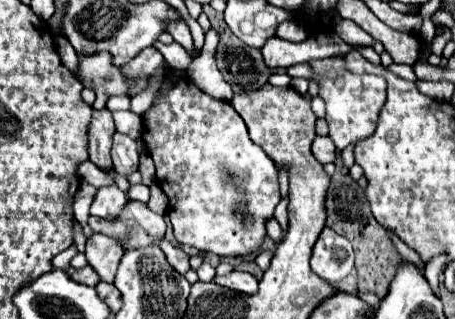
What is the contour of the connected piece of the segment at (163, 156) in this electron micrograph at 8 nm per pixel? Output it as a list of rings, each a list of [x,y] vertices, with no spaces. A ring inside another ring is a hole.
[[[183,77],[169,87],[165,97],[157,97],[151,109],[143,115],[143,125],[143,141],[147,153],[155,161],[157,183],[169,197],[169,219],[175,239],[215,255],[237,257],[257,251],[265,237],[265,221],[273,217],[273,211],[281,201],[279,181],[273,161],[269,161],[267,153],[251,141],[241,115],[231,103],[209,97],[197,89],[191,79]]]

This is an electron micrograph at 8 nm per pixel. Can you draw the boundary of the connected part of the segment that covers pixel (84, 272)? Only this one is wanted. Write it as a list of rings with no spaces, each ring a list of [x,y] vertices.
[[[89,265],[83,267],[83,269],[73,269],[73,267],[69,267],[67,273],[69,273],[69,277],[71,277],[73,281],[77,281],[77,283],[85,283],[85,285],[91,285],[91,287],[95,287],[95,285],[99,283],[99,275],[97,275]]]

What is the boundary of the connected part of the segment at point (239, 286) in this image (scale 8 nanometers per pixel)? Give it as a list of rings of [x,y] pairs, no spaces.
[[[231,271],[229,275],[215,277],[213,281],[217,285],[223,285],[227,289],[233,289],[233,291],[239,291],[239,293],[247,293],[247,295],[257,293],[257,285],[259,285],[259,281],[247,271]]]

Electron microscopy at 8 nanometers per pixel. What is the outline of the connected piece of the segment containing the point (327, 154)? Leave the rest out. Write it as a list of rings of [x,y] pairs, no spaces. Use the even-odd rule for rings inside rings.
[[[315,137],[313,139],[313,155],[319,163],[329,163],[335,157],[335,145],[329,137]]]

